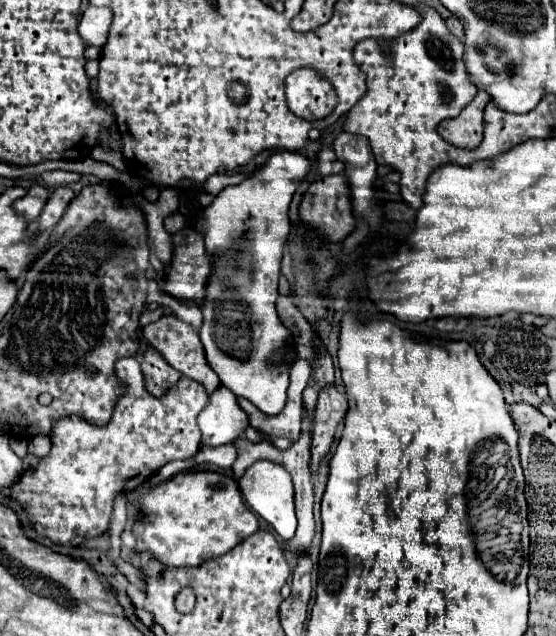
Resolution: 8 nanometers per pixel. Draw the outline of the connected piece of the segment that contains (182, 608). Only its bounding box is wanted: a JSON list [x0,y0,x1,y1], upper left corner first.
[176,588,196,614]

